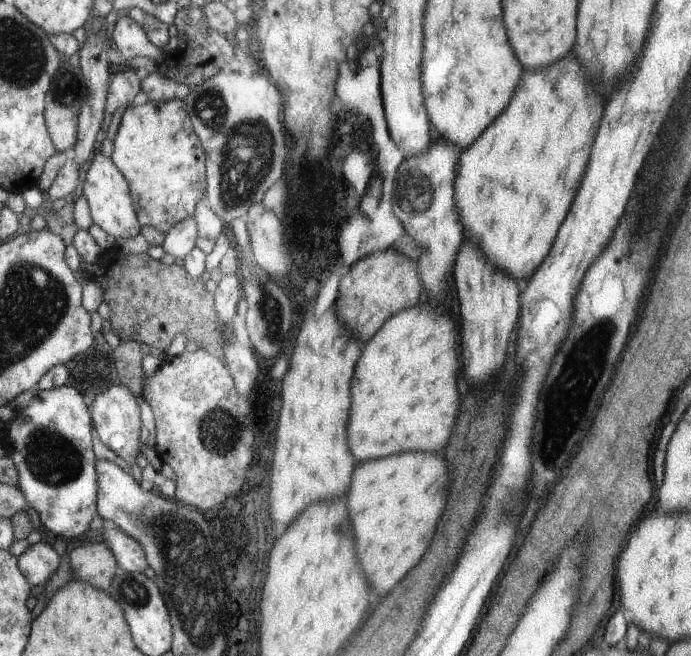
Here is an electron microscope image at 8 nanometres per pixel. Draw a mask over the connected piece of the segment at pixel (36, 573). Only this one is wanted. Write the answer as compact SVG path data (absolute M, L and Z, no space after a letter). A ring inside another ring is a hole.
M40 541L27 544L25 552L18 558L20 570L23 570L28 582L41 590L48 578L58 570L61 556L52 545Z

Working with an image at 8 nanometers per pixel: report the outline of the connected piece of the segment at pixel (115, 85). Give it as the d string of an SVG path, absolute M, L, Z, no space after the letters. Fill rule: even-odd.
M136 69L122 70L122 72L112 76L110 86L108 86L108 98L106 99L105 116L101 130L106 131L108 129L112 114L118 108L130 104L140 90L142 90L141 80L136 75Z

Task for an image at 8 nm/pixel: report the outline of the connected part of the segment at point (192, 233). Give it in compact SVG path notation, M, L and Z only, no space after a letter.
M184 218L165 233L162 244L165 253L175 258L185 258L196 247L196 236L196 218Z

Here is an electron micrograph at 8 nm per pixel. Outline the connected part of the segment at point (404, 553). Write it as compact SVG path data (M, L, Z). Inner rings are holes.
M410 450L372 462L360 462L360 466L356 466L356 474L352 474L352 490L348 490L346 498L348 516L354 528L356 558L360 560L368 586L372 586L372 592L376 592L379 599L388 595L402 578L408 576L427 552L448 500L450 480L442 452Z

